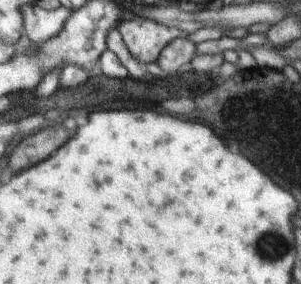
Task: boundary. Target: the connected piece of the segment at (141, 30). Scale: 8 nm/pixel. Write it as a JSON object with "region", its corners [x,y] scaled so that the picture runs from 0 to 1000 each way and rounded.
{"region":[[[478,56],[412,63],[392,102],[425,180],[472,222],[495,236],[498,218],[522,218],[535,180],[578,134],[615,123],[611,113],[575,92],[551,95],[538,77],[518,81],[508,63],[478,67]]]}

